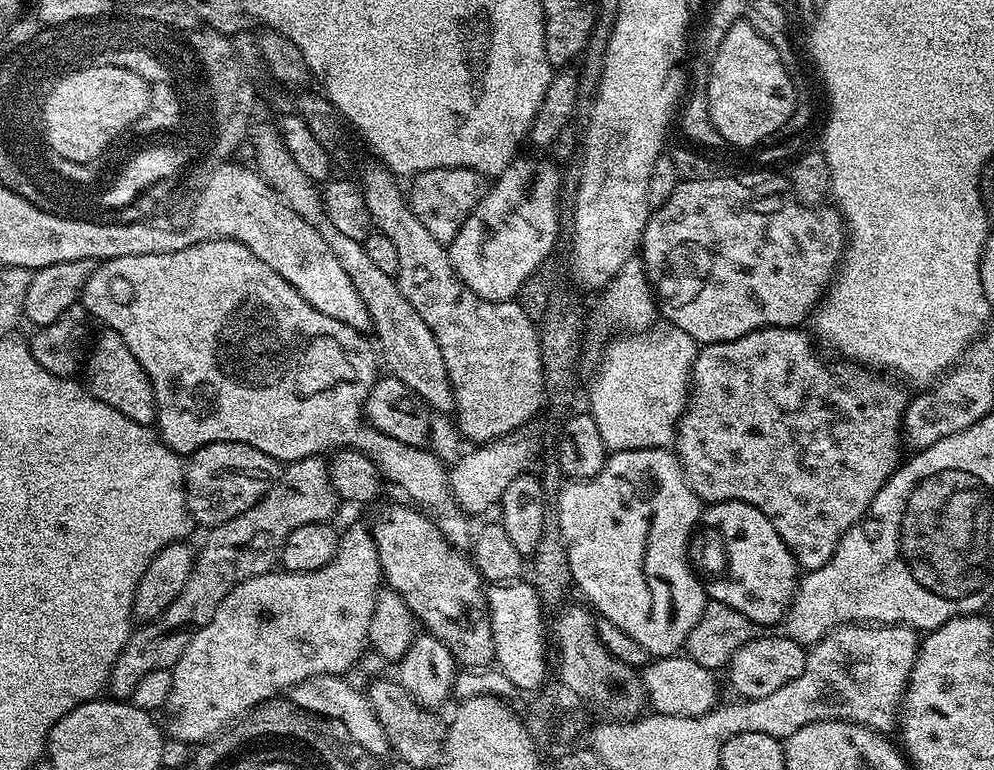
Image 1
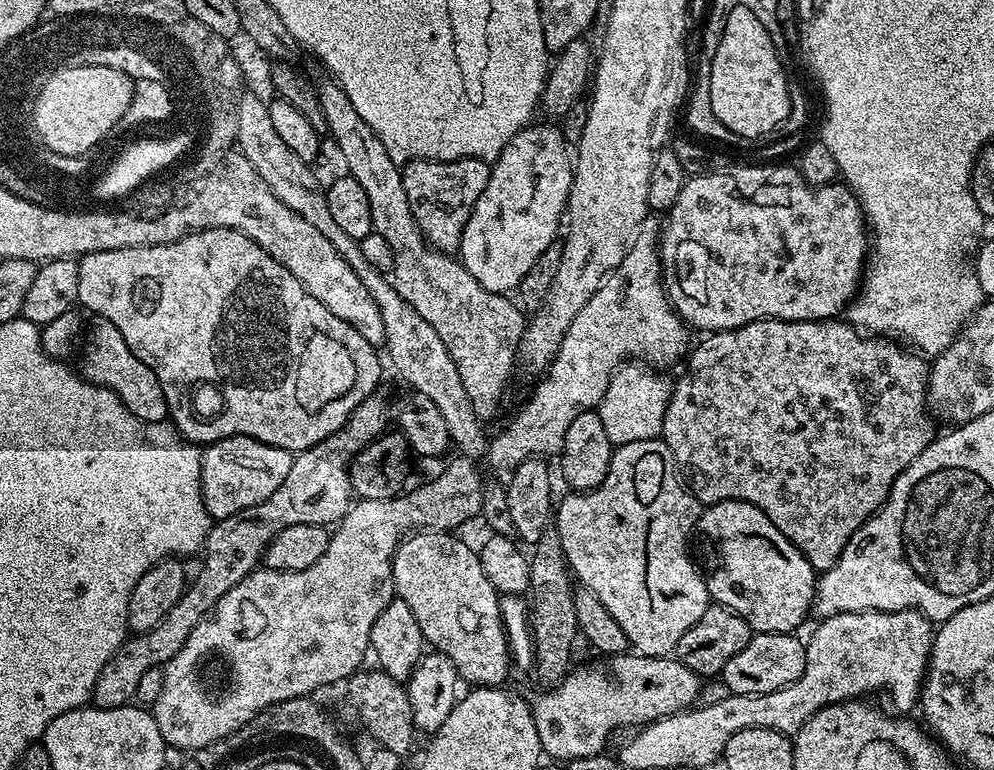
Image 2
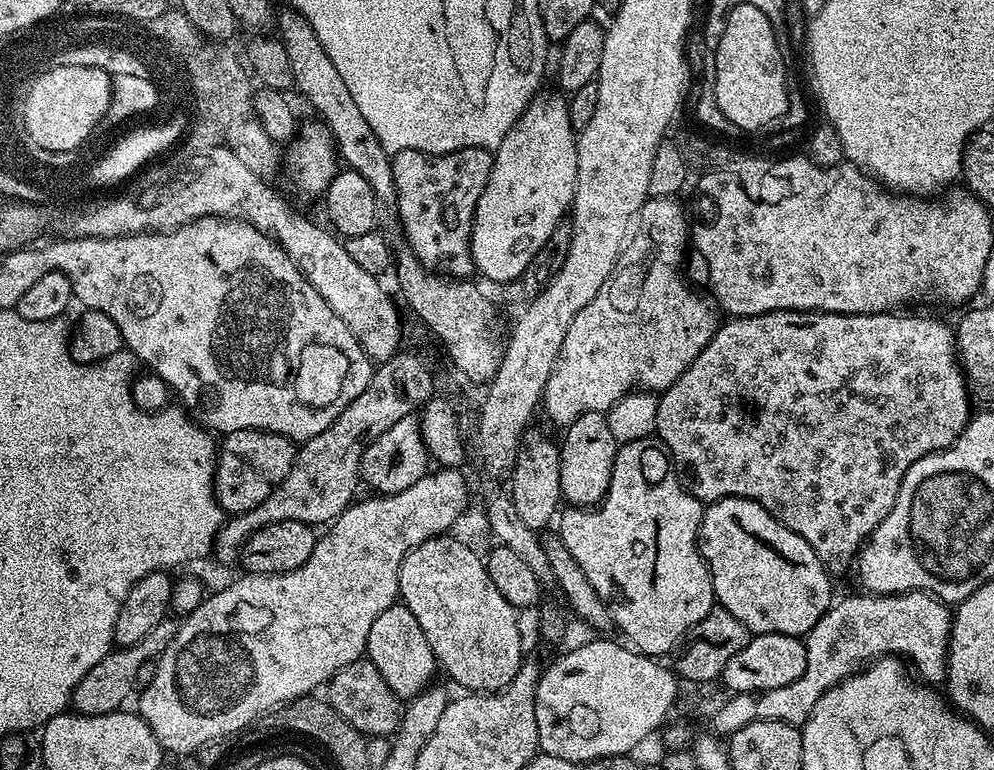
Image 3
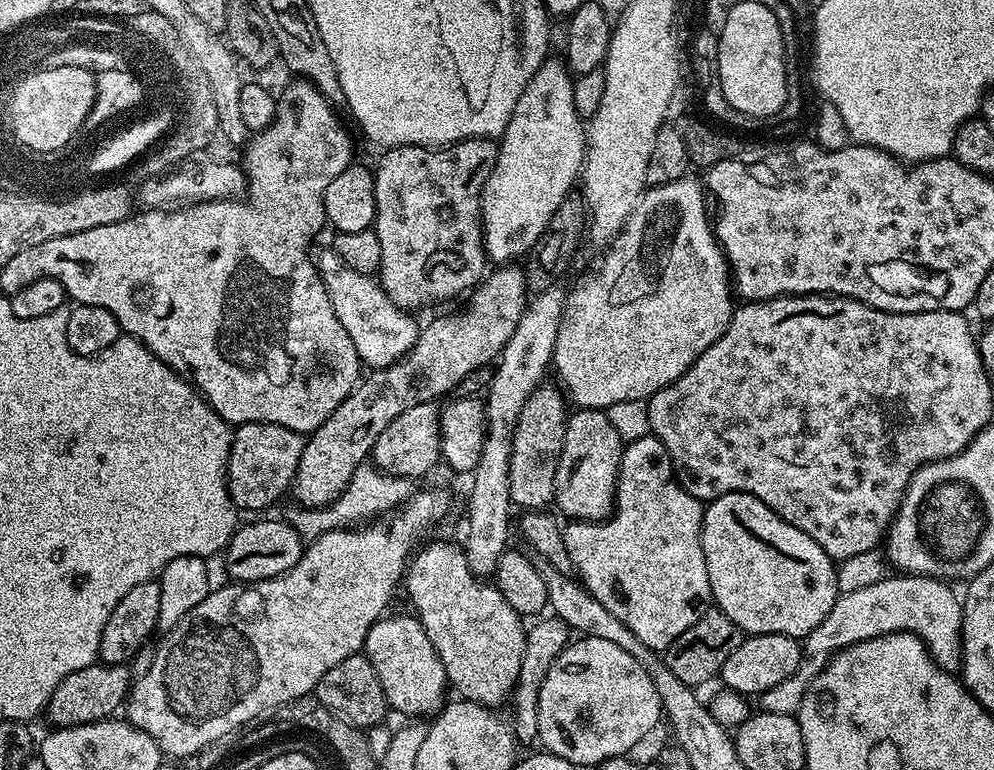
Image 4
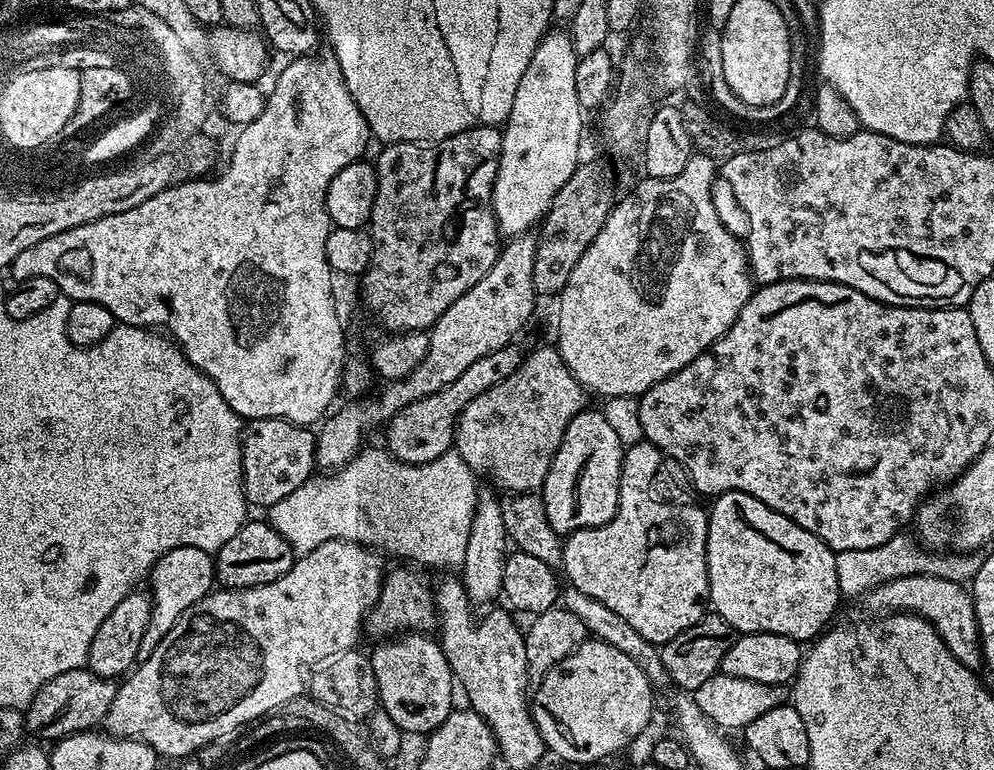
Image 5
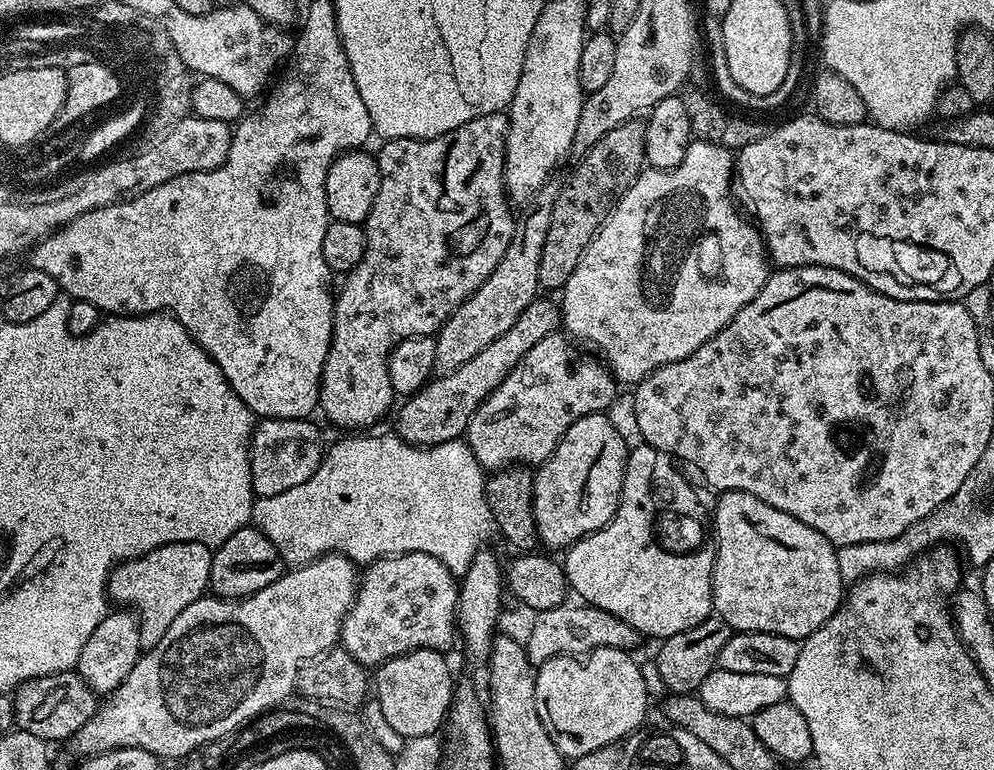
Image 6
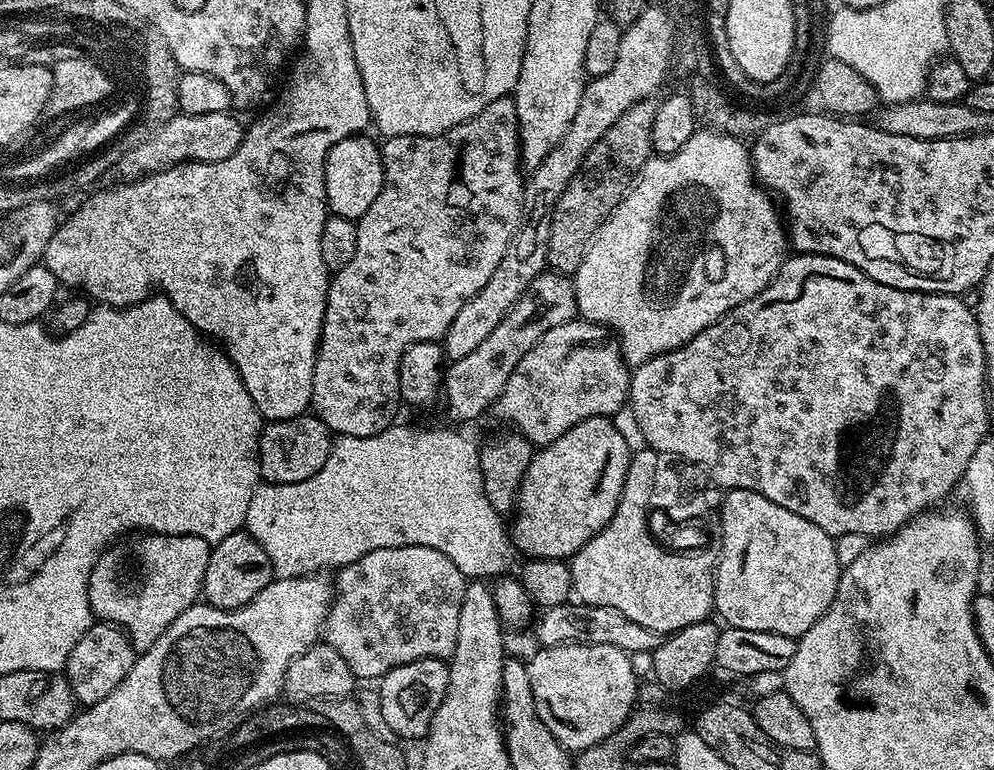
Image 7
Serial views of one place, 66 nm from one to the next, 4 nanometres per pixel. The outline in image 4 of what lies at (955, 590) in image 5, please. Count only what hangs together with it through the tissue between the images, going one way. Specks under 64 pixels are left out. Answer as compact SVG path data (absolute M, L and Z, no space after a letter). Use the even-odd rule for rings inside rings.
M891 574L873 585L865 586L853 593L841 594L834 602L834 610L822 618L822 623L814 626L812 633L802 640L802 663L786 682L778 682L770 690L759 693L759 707L774 714L796 714L800 710L800 700L812 679L828 664L836 653L852 644L870 638L885 636L891 632L912 632L928 648L928 653L947 672L955 673L961 667L964 655L964 631L962 618L964 605L951 583L936 580L932 576L911 574Z

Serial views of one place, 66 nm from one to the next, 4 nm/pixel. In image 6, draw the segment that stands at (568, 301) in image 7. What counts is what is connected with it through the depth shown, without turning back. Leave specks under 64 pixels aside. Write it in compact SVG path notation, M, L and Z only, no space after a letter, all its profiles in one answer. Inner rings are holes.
M537 298L518 314L518 322L502 334L502 338L494 338L486 350L479 354L474 354L470 362L462 362L453 372L445 372L437 375L428 381L419 392L413 396L407 397L404 404L395 413L396 428L395 435L406 441L408 444L414 444L417 448L429 448L442 442L459 440L468 431L468 423L478 410L481 402L492 393L500 383L518 366L520 359L534 346L534 342L542 342L542 338L553 335L561 323L562 317L560 309L555 303L551 304L548 300Z

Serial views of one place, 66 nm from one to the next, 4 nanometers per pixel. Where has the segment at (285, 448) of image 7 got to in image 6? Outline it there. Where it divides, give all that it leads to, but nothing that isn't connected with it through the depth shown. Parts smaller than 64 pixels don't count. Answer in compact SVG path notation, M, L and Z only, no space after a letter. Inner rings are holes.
M261 419L252 430L250 446L250 478L252 491L257 497L282 494L282 490L291 490L294 486L302 486L306 478L310 478L324 461L326 443L320 437L320 428L311 424L311 419L281 420Z

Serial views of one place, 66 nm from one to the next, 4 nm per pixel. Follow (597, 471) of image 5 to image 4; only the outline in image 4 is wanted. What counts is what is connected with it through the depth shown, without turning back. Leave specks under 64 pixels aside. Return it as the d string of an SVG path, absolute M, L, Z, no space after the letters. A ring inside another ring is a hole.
M582 408L573 411L564 425L564 441L556 471L555 507L560 507L576 522L599 522L613 511L616 499L616 479L620 473L620 459L624 453L625 441L620 439L618 430L610 426L607 411L598 408Z

